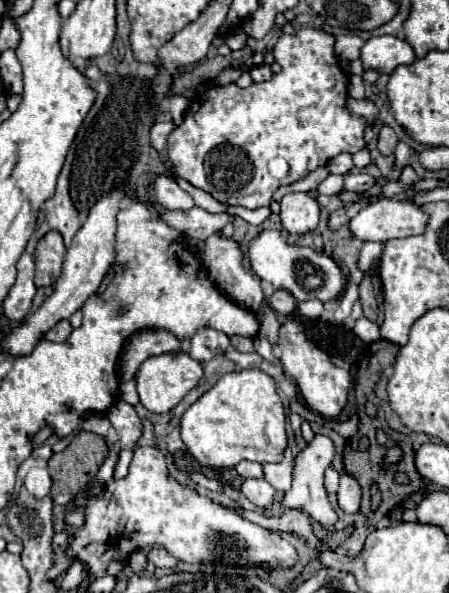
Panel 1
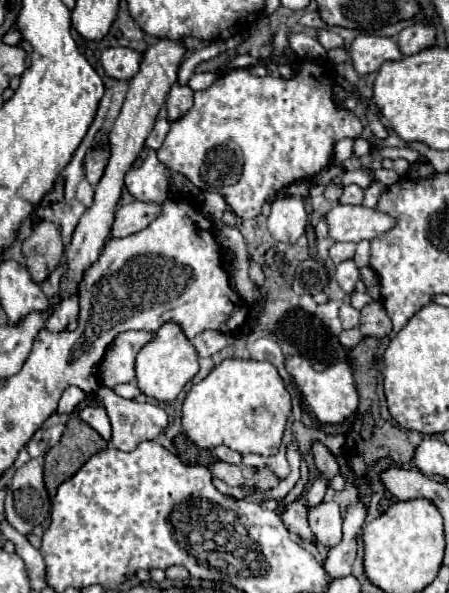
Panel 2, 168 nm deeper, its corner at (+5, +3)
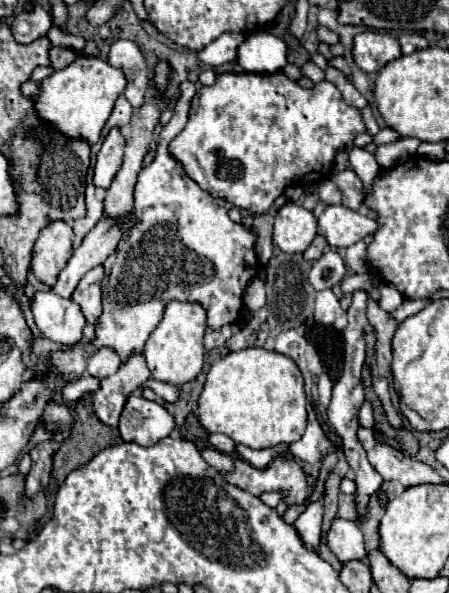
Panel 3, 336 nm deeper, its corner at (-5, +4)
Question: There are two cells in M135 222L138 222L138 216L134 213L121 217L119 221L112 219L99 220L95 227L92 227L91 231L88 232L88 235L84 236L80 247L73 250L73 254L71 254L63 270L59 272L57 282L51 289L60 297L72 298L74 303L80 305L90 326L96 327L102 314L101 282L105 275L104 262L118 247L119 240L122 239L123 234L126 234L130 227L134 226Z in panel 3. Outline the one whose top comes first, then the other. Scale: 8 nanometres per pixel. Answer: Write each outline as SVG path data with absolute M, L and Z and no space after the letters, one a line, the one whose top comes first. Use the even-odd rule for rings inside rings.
M134 213L121 217L119 221L99 220L95 227L88 232L88 235L84 236L80 247L73 250L73 254L63 270L59 272L57 282L51 290L65 299L72 298L85 273L99 264L104 264L108 256L111 256L118 247L123 234L126 234L135 222L138 222L138 216Z
M104 264L93 267L82 277L72 295L72 301L81 306L88 325L94 327L98 325L103 309L101 282L104 279L104 275Z

